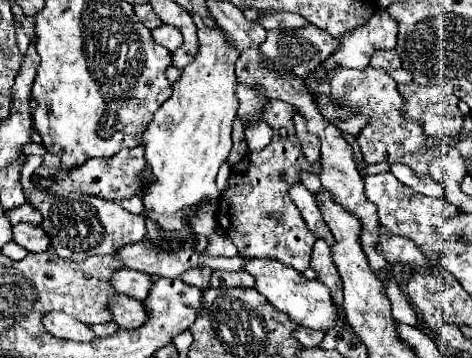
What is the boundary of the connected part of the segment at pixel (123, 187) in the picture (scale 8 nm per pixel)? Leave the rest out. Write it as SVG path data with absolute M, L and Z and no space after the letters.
M135 147L135 149L123 149L123 153L117 153L113 157L109 157L109 161L101 161L101 159L89 159L85 161L85 165L79 165L77 169L71 169L69 173L61 173L61 169L57 169L57 165L61 165L61 157L53 157L51 153L45 155L45 161L41 163L41 167L35 171L35 175L53 181L53 185L47 189L55 195L69 195L69 193L81 193L81 195L97 195L97 197L105 197L105 199L129 199L133 195L139 193L139 173L141 169L145 169L145 159L141 157L143 147Z

